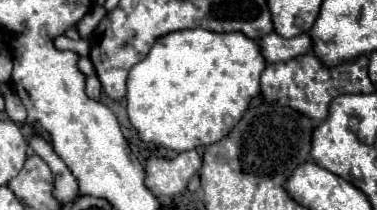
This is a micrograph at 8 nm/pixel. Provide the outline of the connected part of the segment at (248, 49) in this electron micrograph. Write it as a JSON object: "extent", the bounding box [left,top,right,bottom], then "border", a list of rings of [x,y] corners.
{"extent":[128,29,266,153],"border":[[[208,29],[174,31],[158,39],[150,53],[130,69],[128,75],[128,117],[140,139],[162,145],[176,153],[206,147],[228,135],[240,121],[250,101],[260,95],[260,75],[266,67],[258,41],[244,33],[214,33]]]}

